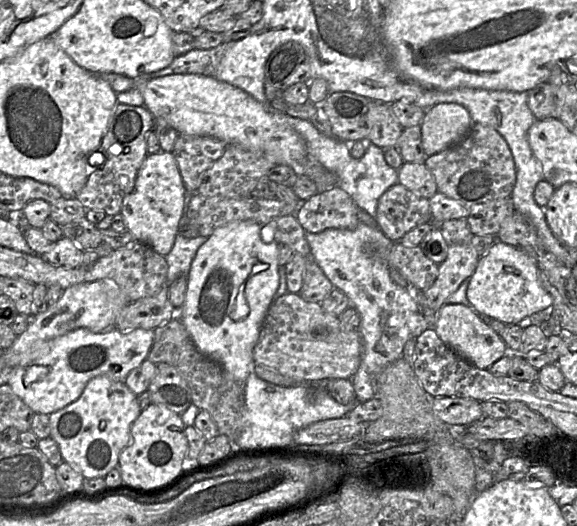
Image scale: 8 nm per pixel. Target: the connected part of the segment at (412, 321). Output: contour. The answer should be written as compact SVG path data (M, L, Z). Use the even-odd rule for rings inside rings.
M359 223L355 229L326 229L319 233L305 234L311 256L326 277L348 297L350 306L360 314L360 336L362 359L352 383L357 402L366 402L376 396L377 375L390 363L402 358L406 342L417 338L428 322L420 312L418 304L409 292L394 283L384 257L393 241L387 238L379 227ZM375 247L378 254L372 252Z

